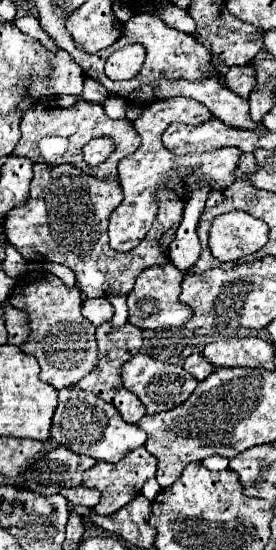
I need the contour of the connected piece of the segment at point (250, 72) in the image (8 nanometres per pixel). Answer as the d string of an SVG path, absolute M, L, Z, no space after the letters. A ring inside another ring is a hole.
M231 66L223 80L227 80L227 88L233 90L237 96L247 98L253 84L255 84L255 70L251 66Z

